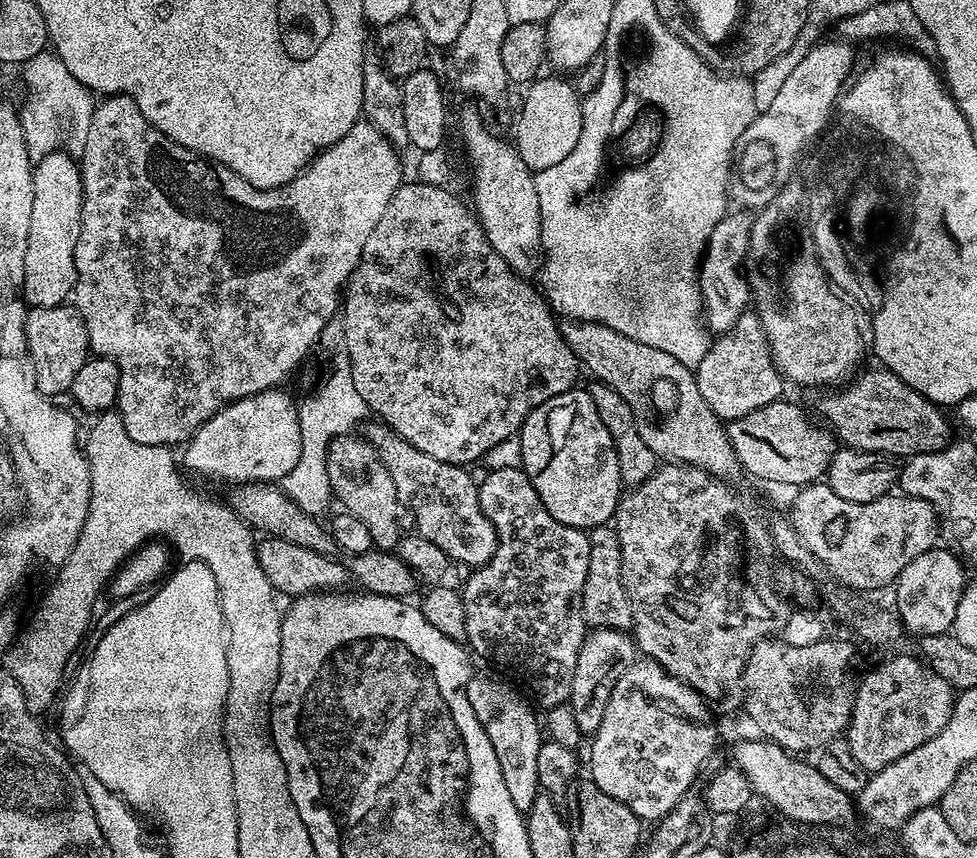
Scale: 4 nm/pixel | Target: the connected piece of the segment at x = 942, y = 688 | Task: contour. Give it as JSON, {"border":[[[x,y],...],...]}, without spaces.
{"border":[[[892,656],[885,664],[878,665],[873,672],[866,673],[860,685],[855,685],[852,716],[846,729],[846,739],[850,750],[854,750],[854,758],[862,762],[862,766],[869,774],[890,766],[890,762],[902,758],[902,754],[910,754],[910,750],[934,738],[942,730],[942,726],[950,722],[954,689],[942,678],[936,676],[923,659],[916,656],[915,658]]]}

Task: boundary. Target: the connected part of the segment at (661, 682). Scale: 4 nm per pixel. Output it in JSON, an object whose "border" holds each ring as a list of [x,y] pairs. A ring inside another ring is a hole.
{"border":[[[647,658],[637,659],[627,665],[611,685],[601,725],[590,740],[590,779],[599,788],[606,790],[610,798],[618,798],[618,802],[625,804],[641,821],[658,822],[695,785],[692,783],[695,782],[696,775],[711,758],[712,751],[716,748],[715,723],[717,721],[699,692],[671,676],[665,668],[658,666],[658,662]]]}

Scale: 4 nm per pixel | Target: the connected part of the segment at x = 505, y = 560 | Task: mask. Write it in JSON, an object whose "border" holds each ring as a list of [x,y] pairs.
{"border":[[[523,467],[519,468],[493,468],[487,473],[489,476],[485,480],[479,481],[480,505],[486,514],[486,518],[490,518],[490,522],[496,531],[496,552],[490,558],[490,562],[485,564],[483,568],[469,571],[467,574],[468,581],[462,587],[462,595],[464,597],[464,605],[466,606],[466,634],[468,635],[467,643],[472,644],[471,651],[478,655],[484,656],[487,652],[492,652],[495,648],[517,648],[520,652],[532,656],[532,664],[512,664],[508,668],[508,672],[512,676],[517,676],[530,691],[536,695],[535,703],[541,704],[541,709],[547,710],[558,706],[559,704],[568,704],[571,698],[571,682],[574,680],[574,670],[578,663],[578,654],[582,650],[584,638],[586,635],[586,625],[584,615],[582,614],[582,586],[586,582],[586,570],[590,566],[590,542],[588,541],[588,532],[582,528],[574,526],[566,526],[556,521],[550,514],[550,510],[546,510],[546,506],[542,502],[542,498],[538,498],[538,494],[534,490],[534,486],[530,482],[530,478],[525,474]]]}

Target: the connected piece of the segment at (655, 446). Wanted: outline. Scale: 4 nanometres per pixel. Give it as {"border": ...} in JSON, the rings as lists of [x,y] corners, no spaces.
{"border":[[[565,319],[560,324],[560,333],[566,346],[570,346],[572,353],[586,369],[586,372],[592,375],[592,378],[610,386],[610,390],[622,394],[626,406],[630,406],[630,410],[634,414],[634,422],[638,422],[638,434],[642,434],[646,446],[650,446],[650,450],[654,450],[657,458],[664,462],[689,464],[695,468],[701,468],[711,476],[725,482],[731,481],[731,476],[741,475],[740,462],[734,454],[734,446],[730,446],[725,421],[717,418],[714,410],[710,410],[710,406],[706,406],[706,398],[702,398],[702,394],[698,391],[696,373],[693,369],[678,362],[678,358],[666,354],[666,350],[654,350],[654,346],[634,342],[630,338],[610,330],[604,324]]]}

